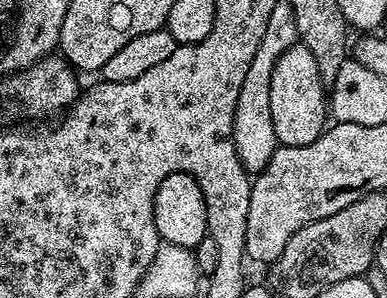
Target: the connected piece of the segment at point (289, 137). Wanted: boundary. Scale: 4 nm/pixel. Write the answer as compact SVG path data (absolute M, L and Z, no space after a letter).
M295 45L287 48L283 56L275 64L275 72L271 72L271 124L275 124L275 136L282 146L306 146L315 140L327 128L326 120L330 117L330 99L327 97L327 83L319 76L319 64L315 64L315 56L311 56L311 48Z

